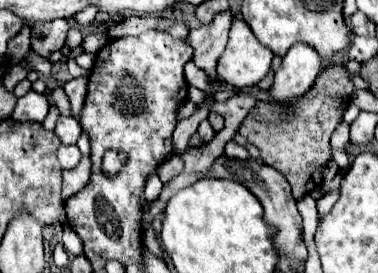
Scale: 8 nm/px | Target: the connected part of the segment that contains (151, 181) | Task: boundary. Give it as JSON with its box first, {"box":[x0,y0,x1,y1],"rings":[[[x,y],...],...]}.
{"box":[146,172,162,200],"rings":[[[154,172],[154,174],[150,174],[148,176],[148,180],[146,180],[146,200],[156,200],[158,196],[160,196],[160,190],[162,190],[162,182],[160,182],[160,178],[158,178],[158,172]]]}

